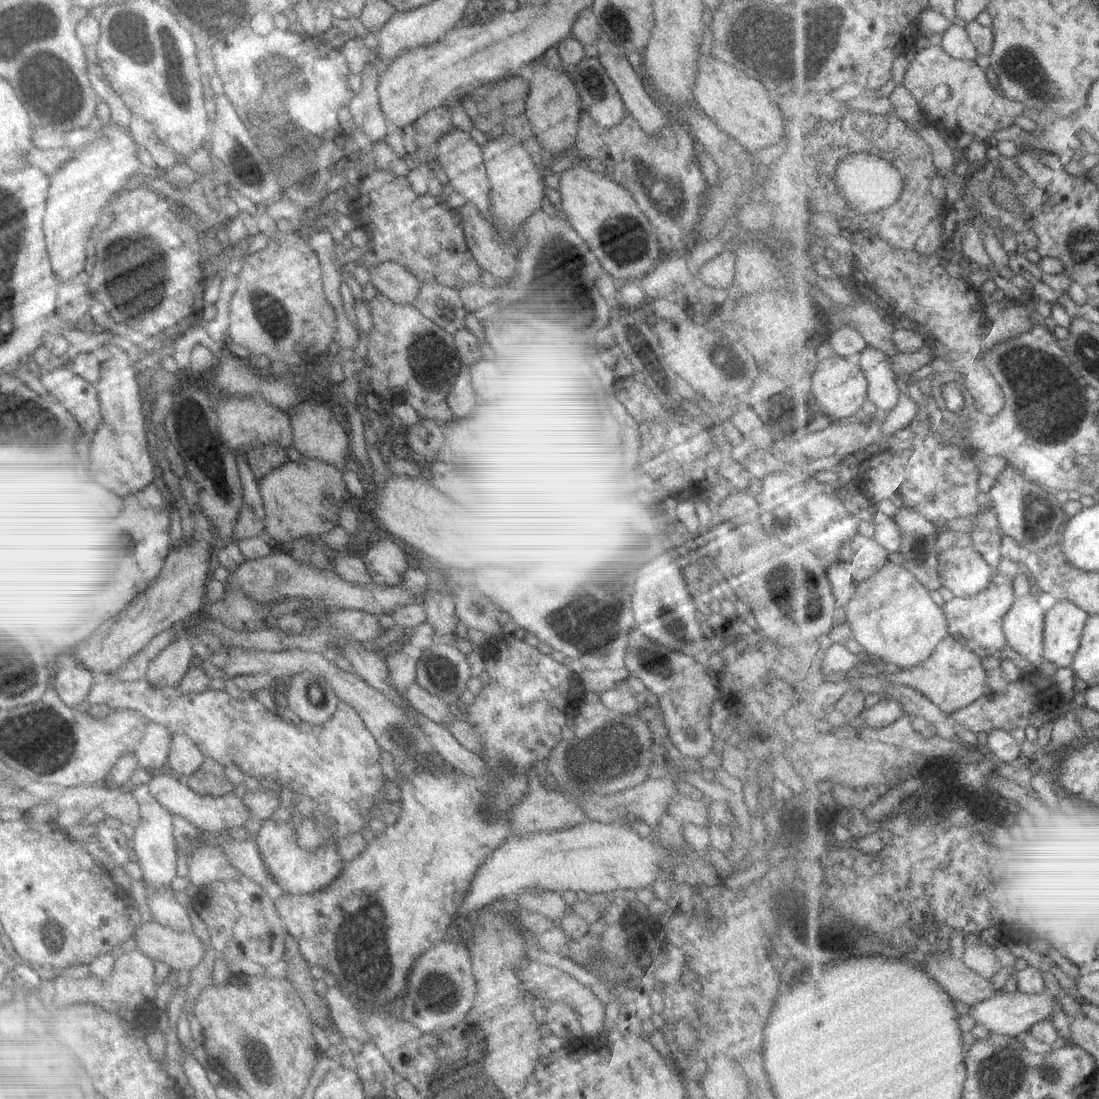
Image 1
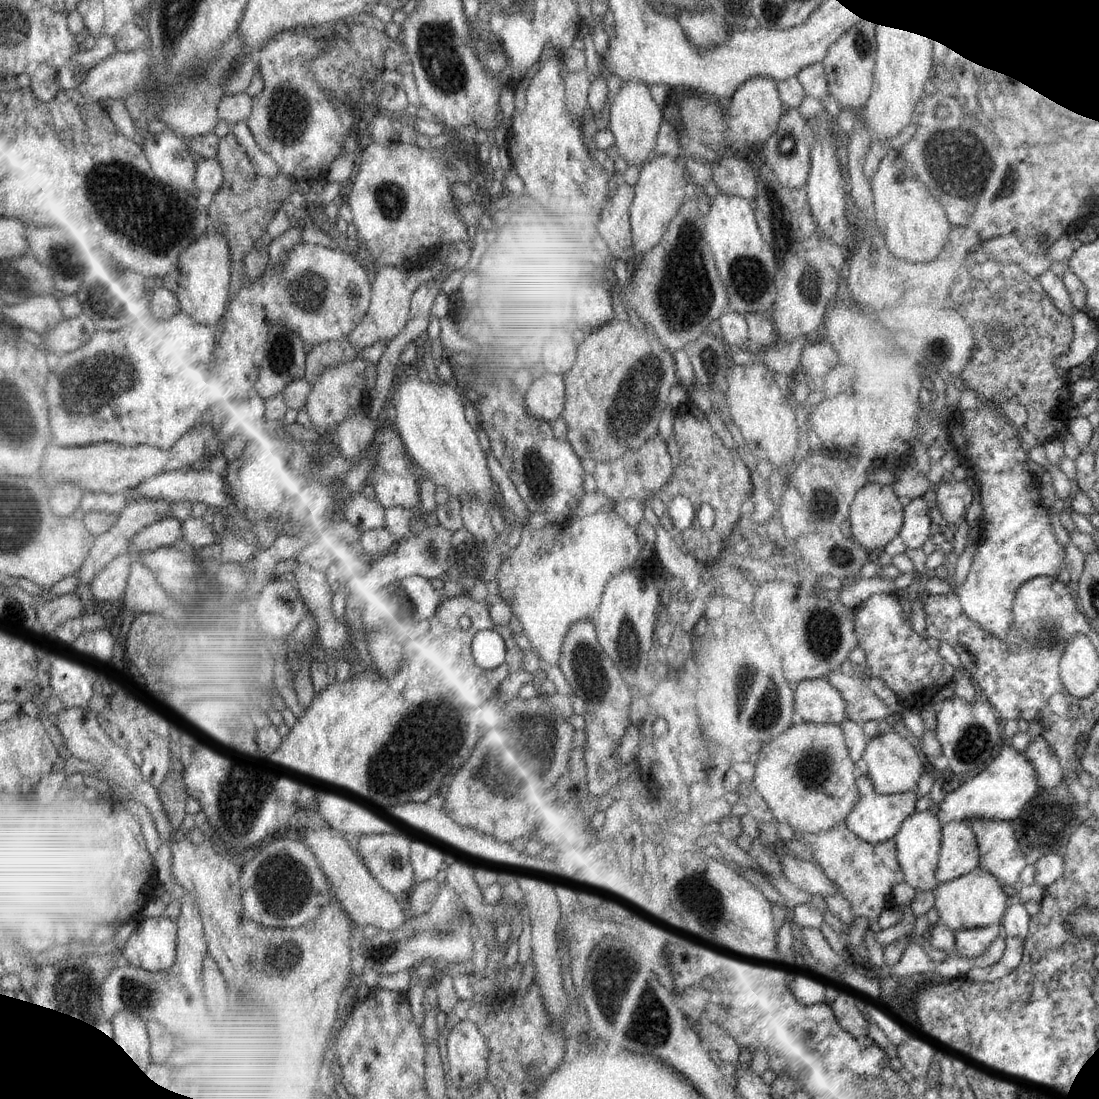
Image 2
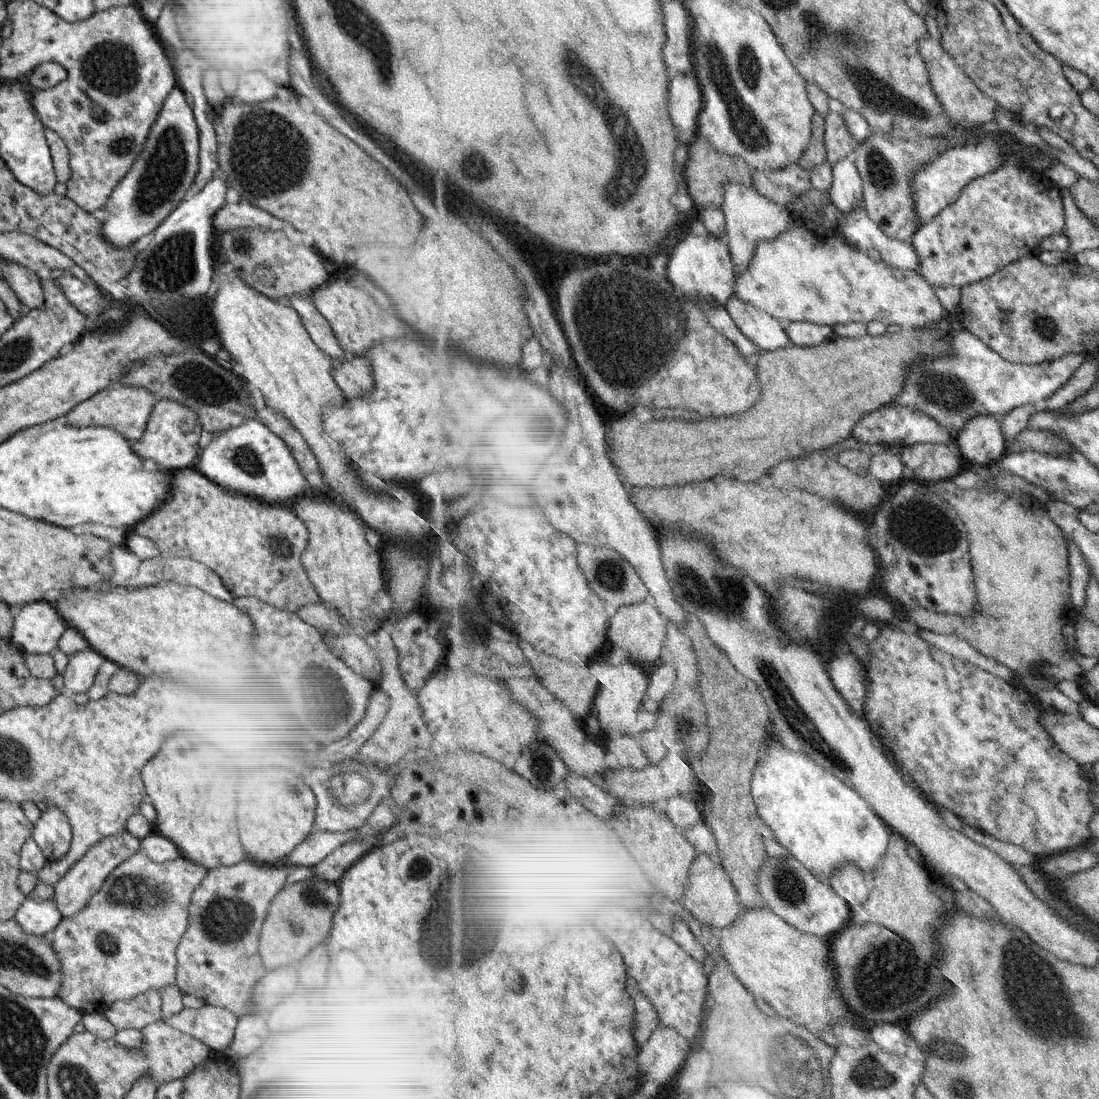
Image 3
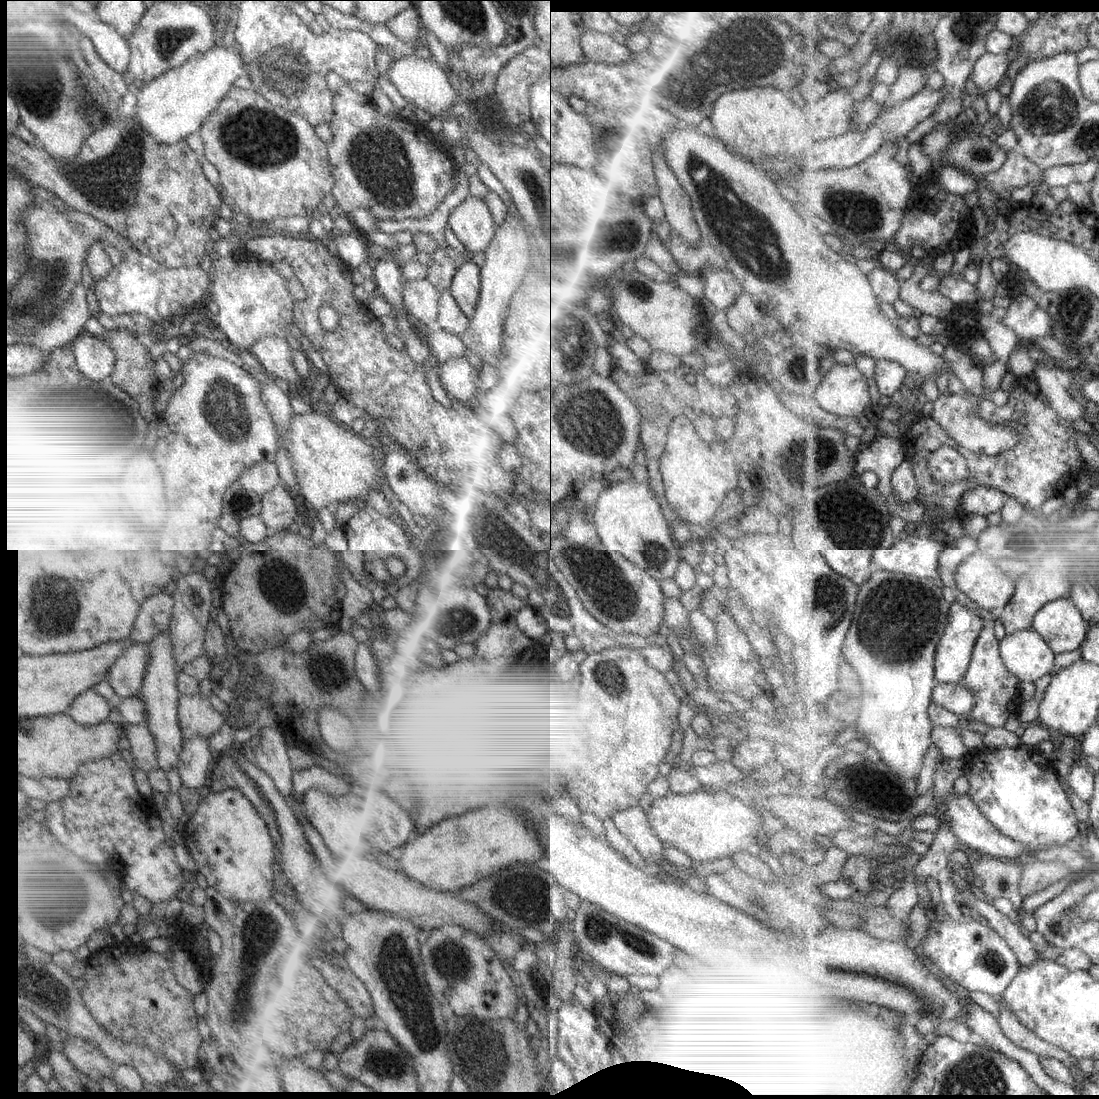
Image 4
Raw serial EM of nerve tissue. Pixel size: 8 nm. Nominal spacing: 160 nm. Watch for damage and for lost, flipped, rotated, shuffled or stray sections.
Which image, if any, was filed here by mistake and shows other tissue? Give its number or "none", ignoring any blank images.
3

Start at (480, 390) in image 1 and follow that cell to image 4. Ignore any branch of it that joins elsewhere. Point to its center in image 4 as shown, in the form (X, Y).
(458, 378)

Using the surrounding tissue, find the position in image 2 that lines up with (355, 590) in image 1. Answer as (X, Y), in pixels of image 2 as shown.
(357, 497)

